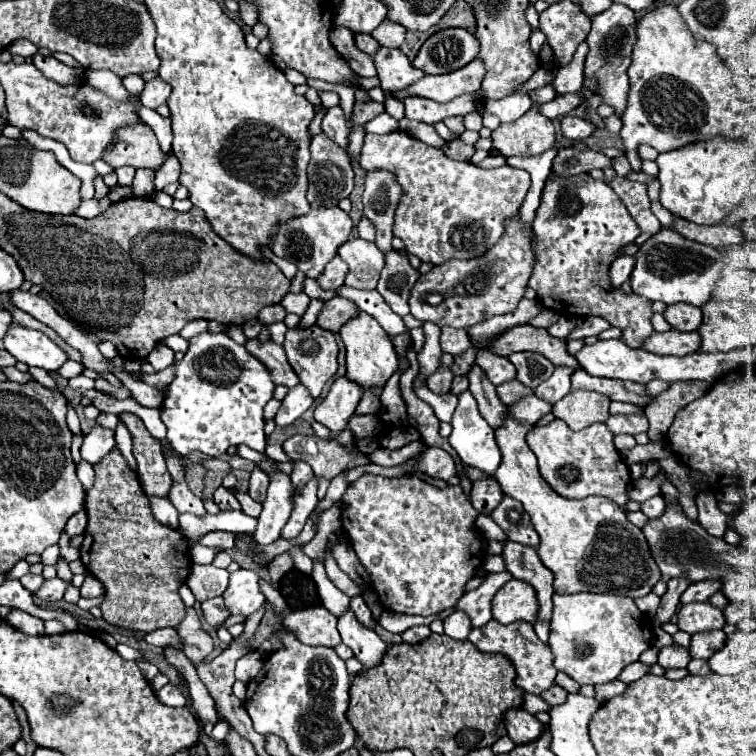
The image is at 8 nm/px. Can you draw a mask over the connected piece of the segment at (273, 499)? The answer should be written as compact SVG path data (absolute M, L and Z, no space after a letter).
M271 459L259 465L271 477L267 499L263 503L263 511L259 515L259 525L255 529L255 541L261 545L269 545L279 539L283 525L291 515L291 495L295 491L291 479L283 473L277 473L271 465Z

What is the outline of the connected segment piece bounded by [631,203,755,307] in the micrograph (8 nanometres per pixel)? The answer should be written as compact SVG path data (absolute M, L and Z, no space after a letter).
M653 203L653 213L659 219L661 225L665 225L657 235L649 237L637 251L635 255L635 267L631 273L631 289L635 295L645 297L649 301L663 301L665 305L673 305L673 303L691 303L695 307L705 305L711 295L713 295L713 287L717 283L719 277L727 275L729 281L733 281L733 277L741 271L754 271L755 269L733 269L729 265L723 265L723 253L719 253L719 249L713 249L709 245L701 245L697 241L689 241L685 237L681 237L671 225L675 221L675 217L671 213L667 213L667 209L663 209L659 203Z

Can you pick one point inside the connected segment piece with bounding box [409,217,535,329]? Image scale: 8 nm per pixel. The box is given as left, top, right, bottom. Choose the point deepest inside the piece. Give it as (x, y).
(459, 293)

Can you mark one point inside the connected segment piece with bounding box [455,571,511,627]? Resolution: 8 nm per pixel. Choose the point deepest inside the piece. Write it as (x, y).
(477, 604)

